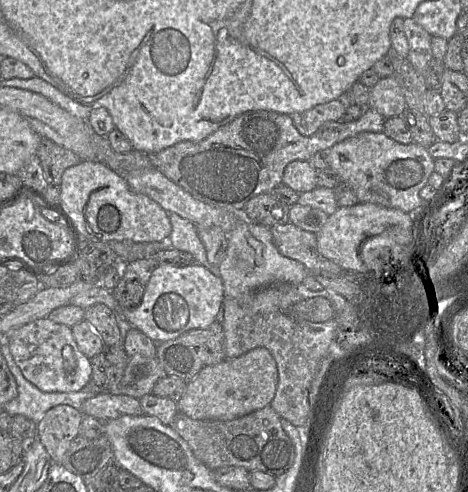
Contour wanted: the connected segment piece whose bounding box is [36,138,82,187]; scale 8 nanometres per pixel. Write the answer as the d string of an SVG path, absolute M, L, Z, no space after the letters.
M42 138L37 149L43 174L49 186L59 187L65 169L80 163L82 160L73 151L68 150L48 138Z

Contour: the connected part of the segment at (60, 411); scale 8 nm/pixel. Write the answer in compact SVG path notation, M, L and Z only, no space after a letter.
M57 405L49 409L37 423L37 438L53 463L62 464L70 443L79 434L82 419L80 410L69 405Z

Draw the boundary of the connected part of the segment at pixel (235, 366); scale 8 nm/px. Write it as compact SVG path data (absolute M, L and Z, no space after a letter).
M258 347L237 357L203 368L177 402L179 412L194 420L230 421L270 405L276 392L278 371L274 357Z

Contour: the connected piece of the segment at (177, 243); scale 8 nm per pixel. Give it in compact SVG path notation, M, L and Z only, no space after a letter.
M169 213L172 231L168 244L174 249L190 253L196 263L205 266L215 276L220 277L218 266L212 265L207 259L207 252L199 234L198 227L190 220L175 213Z

